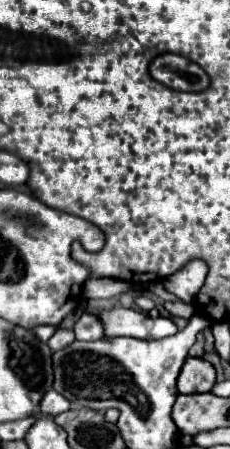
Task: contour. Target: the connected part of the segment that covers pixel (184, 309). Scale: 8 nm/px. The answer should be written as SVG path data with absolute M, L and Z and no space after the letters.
M181 300L176 302L167 302L165 308L171 312L171 315L190 319L194 315L194 308L190 303L184 303Z

